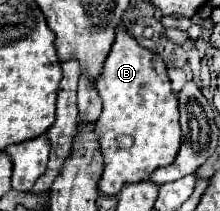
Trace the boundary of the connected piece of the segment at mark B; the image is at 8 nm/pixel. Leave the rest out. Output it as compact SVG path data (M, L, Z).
M125 29L117 31L95 89L103 101L95 135L105 163L97 187L105 195L117 195L125 183L147 181L155 169L175 159L181 145L177 97L171 91L167 67L161 57L143 49Z

